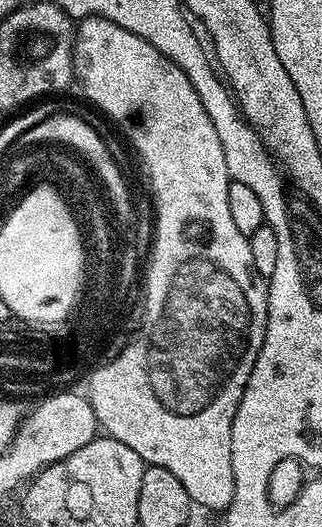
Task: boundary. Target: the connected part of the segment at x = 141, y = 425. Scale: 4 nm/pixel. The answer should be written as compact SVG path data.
M83 17L75 29L75 36L71 46L73 54L73 71L76 80L81 81L81 89L110 117L118 121L123 128L129 129L129 137L141 156L144 174L153 174L149 184L155 187L161 205L161 234L159 249L153 260L153 273L151 274L151 301L150 318L145 325L145 337L137 341L129 349L129 353L114 355L104 362L102 369L97 369L89 377L89 390L87 396L91 407L97 416L98 426L108 436L114 437L119 443L127 443L135 455L139 455L146 466L158 465L171 471L183 483L190 502L194 506L202 505L205 509L218 509L224 511L229 508L235 479L231 467L231 431L235 411L243 399L243 391L247 387L247 379L251 379L251 367L255 367L255 359L263 347L265 328L267 327L267 311L269 310L269 291L266 278L260 277L255 271L255 263L251 263L251 247L249 238L235 227L231 219L231 210L227 208L227 191L229 190L230 176L227 163L223 155L223 147L219 143L219 135L215 135L215 123L207 115L195 87L191 87L191 79L169 57L163 56L154 45L147 43L147 39L139 39L131 31L119 27L119 23L111 23L106 17Z

